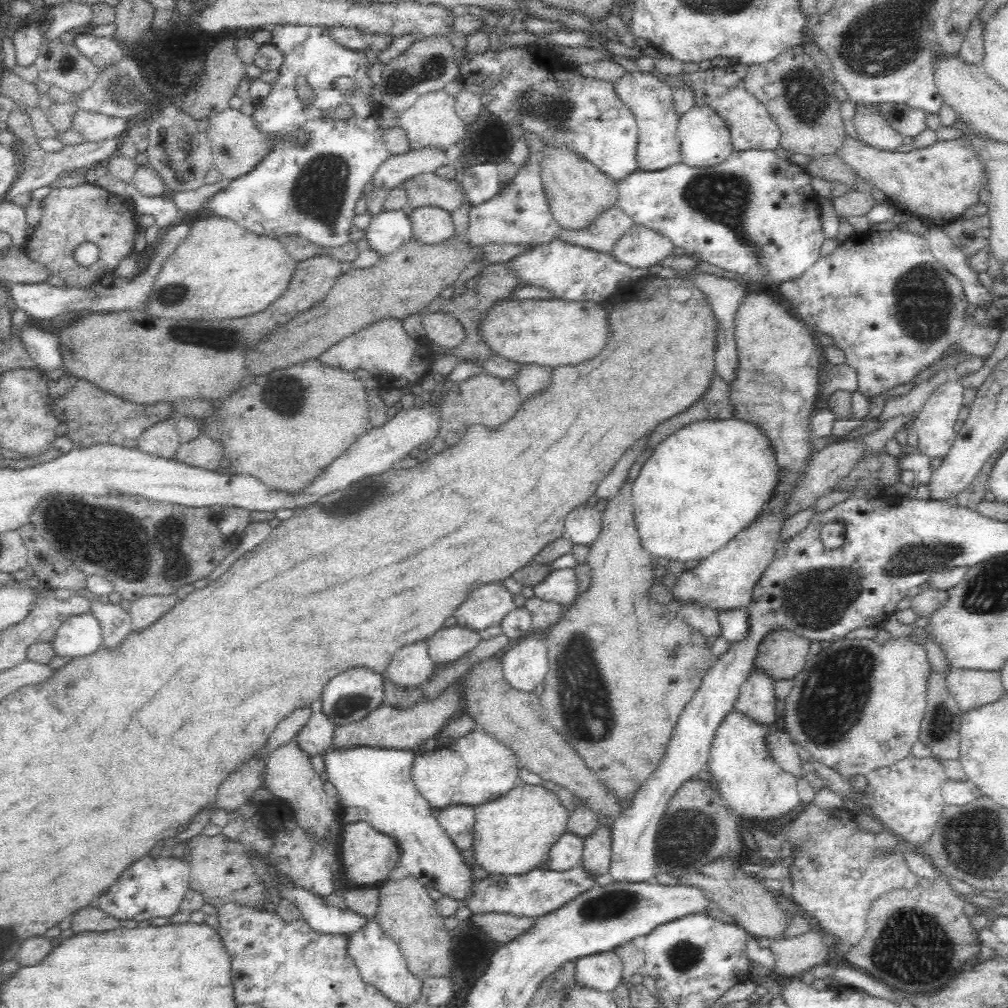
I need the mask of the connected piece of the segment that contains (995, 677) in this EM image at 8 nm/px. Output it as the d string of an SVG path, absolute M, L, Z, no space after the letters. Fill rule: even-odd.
M951 668L945 674L945 681L950 695L964 713L996 702L1006 692L1001 681L1001 669Z

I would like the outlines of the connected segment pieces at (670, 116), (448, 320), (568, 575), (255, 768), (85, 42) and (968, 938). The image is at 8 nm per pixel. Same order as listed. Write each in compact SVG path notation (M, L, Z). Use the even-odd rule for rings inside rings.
M634 70L624 72L612 86L620 100L633 112L639 130L637 161L640 169L661 171L681 162L680 139L677 137L679 114L674 107L673 88L656 75Z
M423 310L420 312L420 322L428 341L442 348L454 348L464 340L463 326L455 318L442 311Z
M574 568L556 569L546 580L533 587L534 596L568 606L578 594L576 582Z
M252 758L237 772L224 780L217 790L215 807L229 814L245 804L254 792L264 787L266 778L266 759L254 761Z
M82 34L74 38L74 45L94 64L96 69L117 61L125 51L112 37Z
M942 875L917 876L913 887L877 896L870 905L862 940L848 947L847 962L904 992L942 990L966 964L980 958L979 934L964 912L964 900Z

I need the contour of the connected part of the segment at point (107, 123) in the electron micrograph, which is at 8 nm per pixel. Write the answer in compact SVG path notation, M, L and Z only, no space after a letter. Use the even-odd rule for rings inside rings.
M78 112L74 118L74 128L85 141L96 142L102 139L124 135L132 121L91 112Z

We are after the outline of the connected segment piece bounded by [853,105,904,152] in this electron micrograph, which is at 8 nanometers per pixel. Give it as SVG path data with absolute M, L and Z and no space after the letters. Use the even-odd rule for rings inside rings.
M855 106L854 125L857 137L877 149L894 152L902 146L904 137L898 134L879 114L863 106Z

